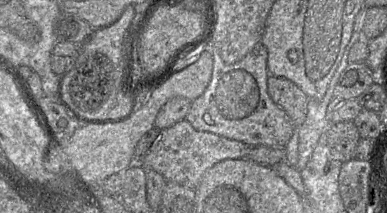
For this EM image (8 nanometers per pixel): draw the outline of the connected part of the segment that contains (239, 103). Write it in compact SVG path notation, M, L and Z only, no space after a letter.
M259 42L242 60L233 64L225 63L215 46L208 51L213 57L211 79L204 93L192 101L185 120L198 131L211 132L247 146L285 148L295 126L269 95L266 47Z

